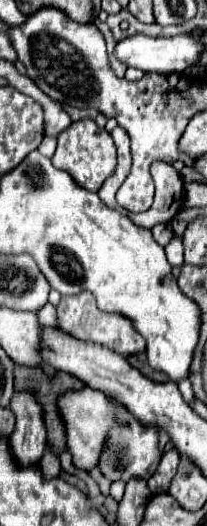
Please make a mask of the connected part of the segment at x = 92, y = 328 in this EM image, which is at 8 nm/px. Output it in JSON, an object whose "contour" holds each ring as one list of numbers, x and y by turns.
{"contour":[[83,290,83,294,75,294,75,296,63,296,61,302,57,304,57,322,61,330,67,330,67,334,73,334,79,340,97,342,121,356,129,356,145,350,145,342,141,334,135,330,135,326,131,326,131,320,123,318,123,314,107,314,99,310,89,290]]}

